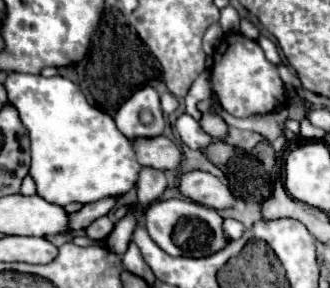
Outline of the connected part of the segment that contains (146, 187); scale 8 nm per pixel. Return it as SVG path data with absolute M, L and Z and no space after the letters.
M149 166L141 168L139 180L137 180L137 196L141 204L155 202L163 194L165 188L167 188L167 180L161 170L155 170Z

